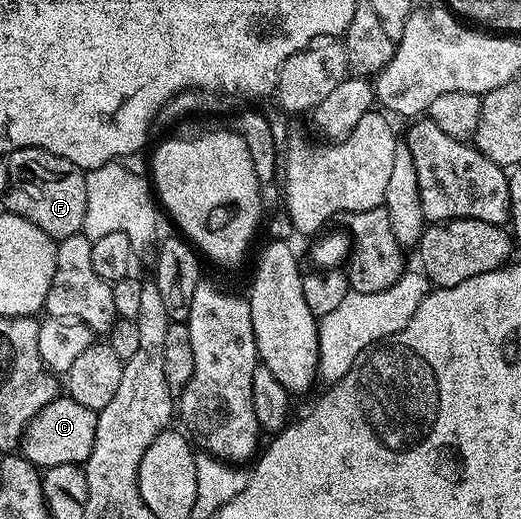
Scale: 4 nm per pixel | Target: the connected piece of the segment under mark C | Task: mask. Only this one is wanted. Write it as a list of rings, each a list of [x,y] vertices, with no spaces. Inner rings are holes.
[[[69,396],[54,398],[26,425],[20,439],[20,453],[32,465],[45,468],[56,464],[85,464],[92,456],[92,444],[96,444],[97,413],[84,404],[76,404]]]

